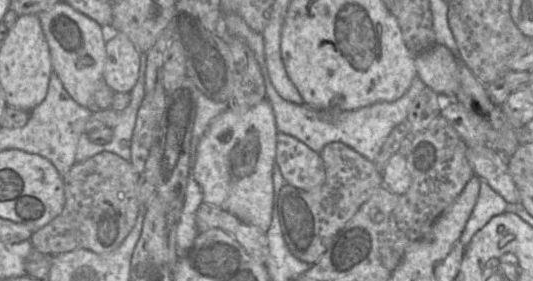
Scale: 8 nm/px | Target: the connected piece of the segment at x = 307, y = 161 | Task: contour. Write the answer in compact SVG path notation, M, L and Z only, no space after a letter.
M278 132L275 161L286 183L298 189L309 191L325 182L320 154L293 136Z

